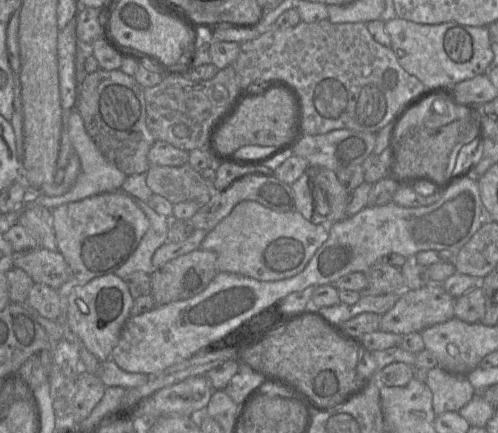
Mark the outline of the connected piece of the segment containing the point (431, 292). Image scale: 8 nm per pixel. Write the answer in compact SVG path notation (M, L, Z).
M430 283L420 289L404 289L400 292L395 305L385 314L381 315L379 330L406 335L413 332L421 332L423 329L446 322L454 317L453 298L441 284Z

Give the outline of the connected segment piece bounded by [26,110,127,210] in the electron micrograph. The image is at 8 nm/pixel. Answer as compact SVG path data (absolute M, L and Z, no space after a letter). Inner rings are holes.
M72 110L69 115L68 135L80 161L80 172L76 181L70 190L63 195L48 196L42 193L37 193L30 195L26 203L41 204L46 208L53 210L56 207L66 203L77 202L94 195L121 190L127 175L125 175L116 166L106 160L105 157L101 154L92 138L87 133L83 119L77 110Z

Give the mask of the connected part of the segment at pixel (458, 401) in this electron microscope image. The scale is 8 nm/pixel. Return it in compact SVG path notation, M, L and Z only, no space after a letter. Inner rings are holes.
M439 366L428 371L426 384L432 392L435 415L458 412L476 395L466 374L454 374Z

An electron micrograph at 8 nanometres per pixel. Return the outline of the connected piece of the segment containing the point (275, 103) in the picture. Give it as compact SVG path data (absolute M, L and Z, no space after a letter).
M274 88L244 99L235 113L221 126L216 138L220 154L232 154L244 146L274 146L287 141L292 135L294 106L291 95L284 89Z

